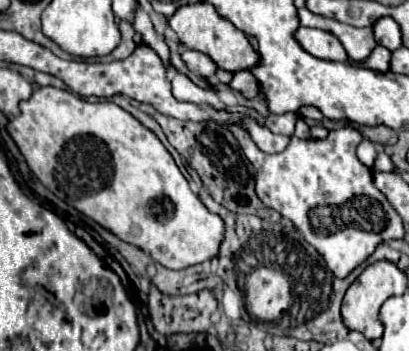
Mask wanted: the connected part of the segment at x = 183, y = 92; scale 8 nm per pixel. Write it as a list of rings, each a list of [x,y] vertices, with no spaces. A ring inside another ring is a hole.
[[[175,73],[175,77],[173,77],[173,81],[171,81],[171,85],[173,85],[173,95],[179,99],[179,101],[193,101],[193,103],[209,103],[209,105],[213,105],[215,109],[243,109],[245,111],[245,107],[227,107],[225,103],[221,103],[221,99],[217,97],[217,93],[215,91],[207,91],[207,89],[201,89],[201,87],[197,87],[189,77],[185,77],[183,73]]]

